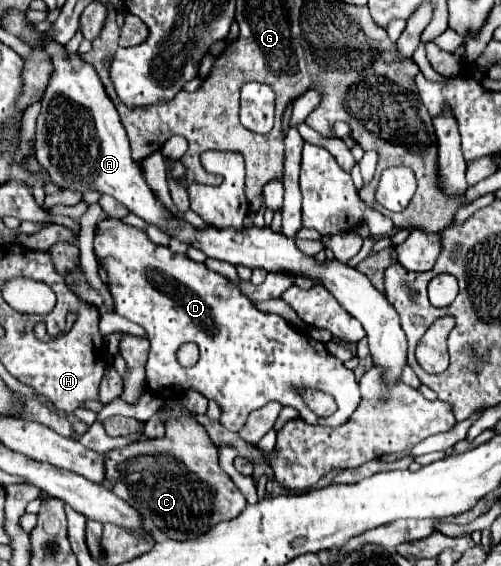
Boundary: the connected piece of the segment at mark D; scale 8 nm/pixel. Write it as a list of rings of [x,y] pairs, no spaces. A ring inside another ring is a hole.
[[[105,219],[99,223],[99,233],[95,235],[95,255],[101,257],[107,273],[109,287],[115,299],[115,309],[121,317],[141,325],[147,331],[151,351],[147,359],[147,383],[155,395],[177,395],[177,389],[187,391],[193,389],[205,395],[209,401],[215,401],[221,407],[219,423],[229,431],[241,431],[251,411],[261,409],[269,401],[277,401],[283,407],[297,409],[299,417],[309,425],[343,425],[353,409],[357,409],[361,401],[359,383],[351,369],[347,369],[339,359],[329,355],[323,343],[309,339],[299,333],[279,315],[265,315],[255,309],[255,305],[239,291],[239,287],[231,285],[223,275],[209,271],[203,263],[195,263],[185,255],[175,255],[169,247],[159,247],[147,239],[141,229],[129,227],[119,219]],[[193,341],[199,345],[201,359],[195,367],[181,367],[177,363],[177,343]],[[297,385],[315,387],[319,391],[331,393],[337,401],[337,411],[331,417],[317,417],[309,409],[299,409],[299,395],[295,391]]]

